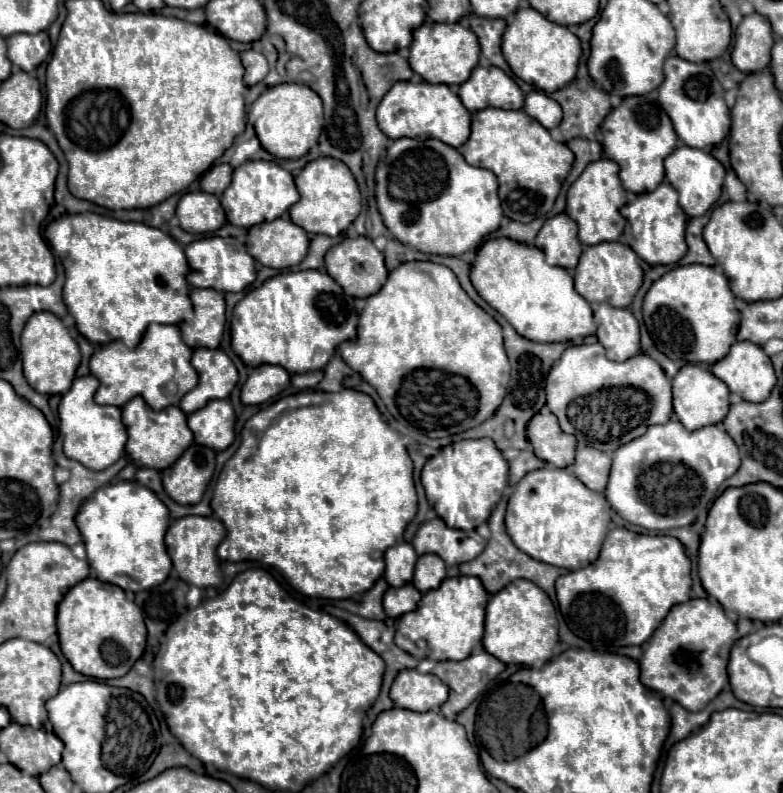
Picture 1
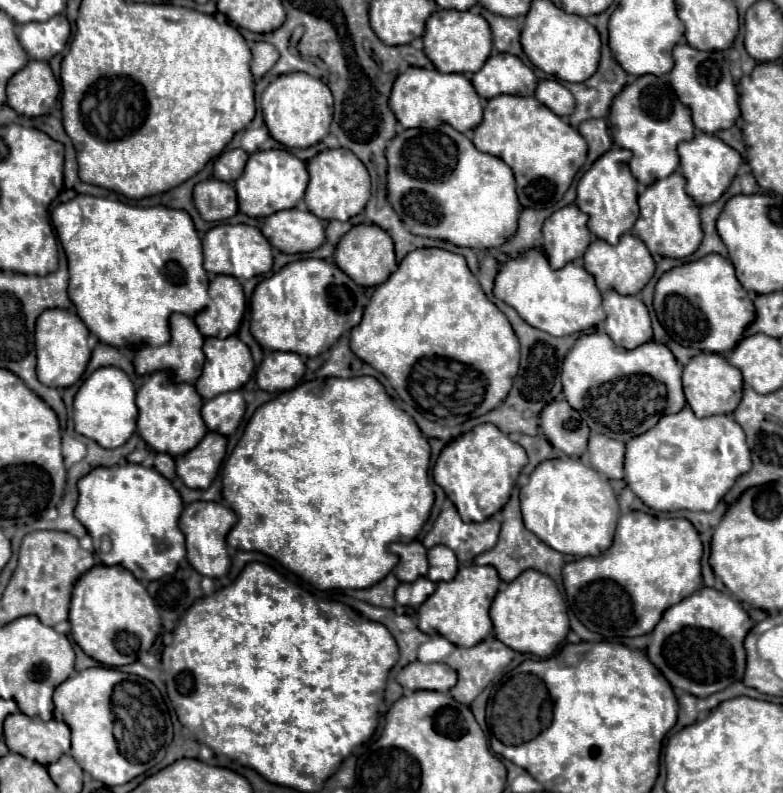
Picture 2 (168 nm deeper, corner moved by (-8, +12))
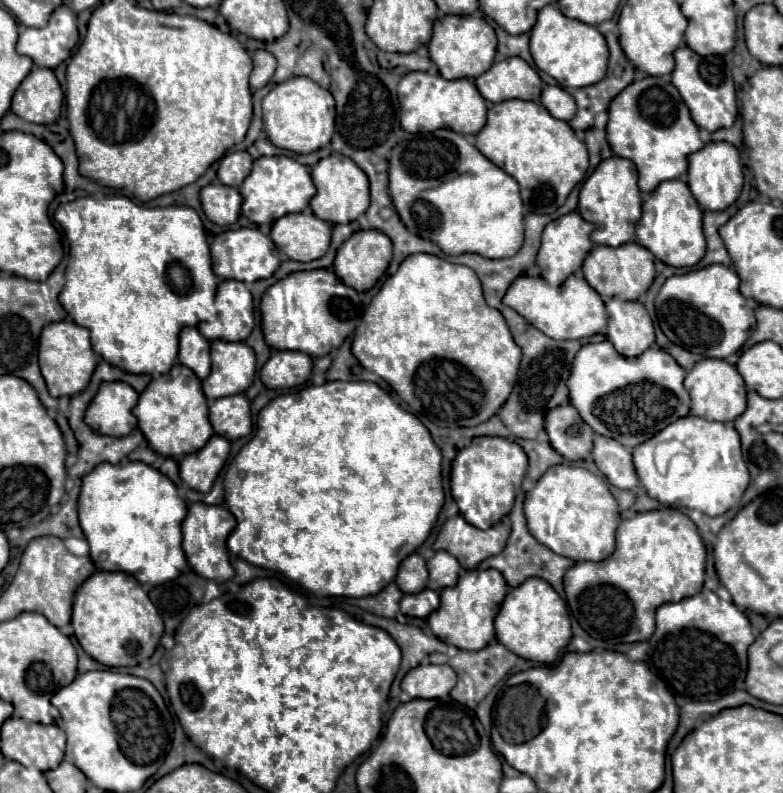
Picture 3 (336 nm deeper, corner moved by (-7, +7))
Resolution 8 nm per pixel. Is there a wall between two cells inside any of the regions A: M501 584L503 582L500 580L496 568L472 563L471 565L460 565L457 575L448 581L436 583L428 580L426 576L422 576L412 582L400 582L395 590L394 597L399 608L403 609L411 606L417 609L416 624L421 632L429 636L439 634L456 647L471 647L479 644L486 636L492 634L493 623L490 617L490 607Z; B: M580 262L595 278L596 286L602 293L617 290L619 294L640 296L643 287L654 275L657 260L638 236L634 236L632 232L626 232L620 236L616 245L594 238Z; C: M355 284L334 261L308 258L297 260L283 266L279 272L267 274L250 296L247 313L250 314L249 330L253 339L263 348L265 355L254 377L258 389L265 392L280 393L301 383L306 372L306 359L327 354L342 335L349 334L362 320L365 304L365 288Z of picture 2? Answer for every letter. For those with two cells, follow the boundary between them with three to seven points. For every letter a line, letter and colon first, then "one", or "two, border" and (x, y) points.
A: two, border (436, 583), (434, 589), (417, 609)
B: one
C: two, border (265, 352), (268, 350), (292, 351), (305, 359)

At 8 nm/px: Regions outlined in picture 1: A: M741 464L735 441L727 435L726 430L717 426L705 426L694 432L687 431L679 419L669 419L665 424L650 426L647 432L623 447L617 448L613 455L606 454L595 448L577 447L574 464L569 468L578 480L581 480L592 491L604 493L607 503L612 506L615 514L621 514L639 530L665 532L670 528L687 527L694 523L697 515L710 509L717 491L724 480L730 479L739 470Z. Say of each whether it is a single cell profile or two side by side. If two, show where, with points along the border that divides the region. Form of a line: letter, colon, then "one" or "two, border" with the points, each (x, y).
A: two, border (612, 455), (609, 474), (604, 492)

